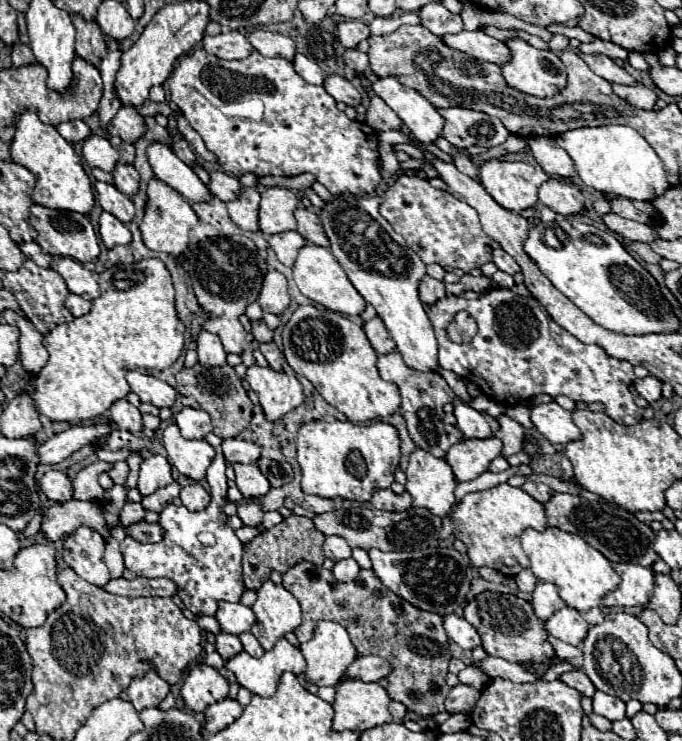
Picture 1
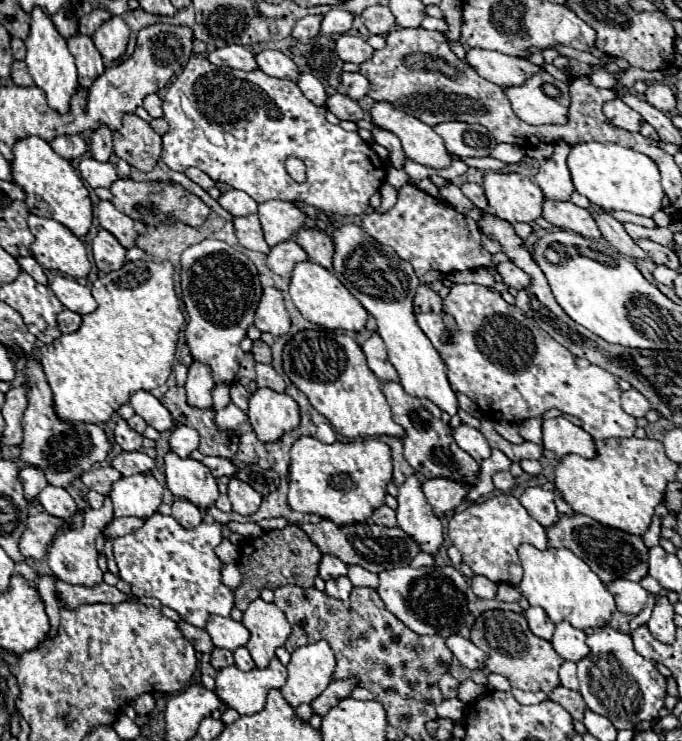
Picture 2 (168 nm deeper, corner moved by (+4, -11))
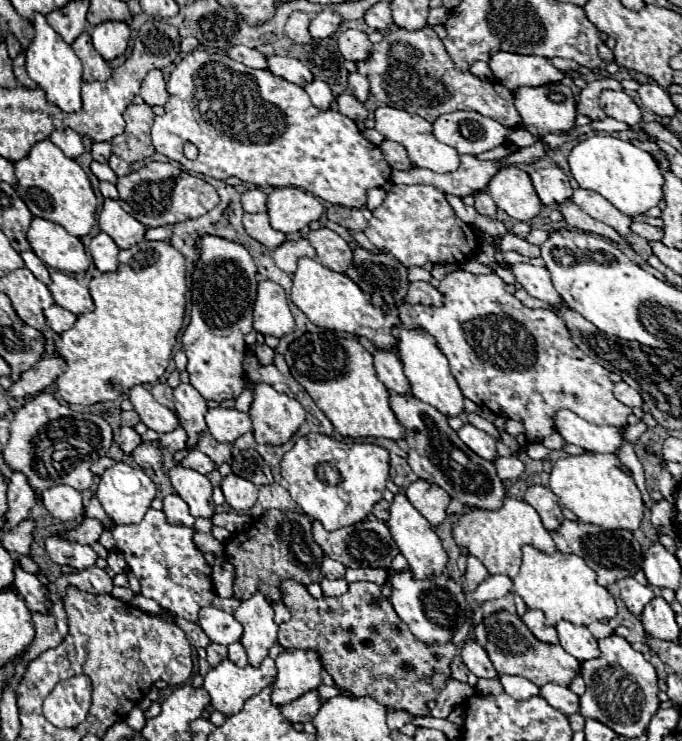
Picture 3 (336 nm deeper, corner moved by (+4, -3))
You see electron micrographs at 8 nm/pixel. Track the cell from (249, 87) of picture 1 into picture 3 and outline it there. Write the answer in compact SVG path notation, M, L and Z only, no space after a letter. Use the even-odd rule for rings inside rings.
M192 51L184 55L170 73L168 93L170 99L164 105L164 115L154 119L152 143L158 153L178 161L188 171L214 179L238 177L258 189L298 187L332 205L356 209L366 205L366 189L382 187L390 179L390 165L382 151L364 139L352 119L338 111L322 111L314 107L300 85L274 75L268 69L250 69L228 59L224 53ZM236 131L242 131L242 139L236 137ZM186 141L198 147L200 155L194 161L184 155Z

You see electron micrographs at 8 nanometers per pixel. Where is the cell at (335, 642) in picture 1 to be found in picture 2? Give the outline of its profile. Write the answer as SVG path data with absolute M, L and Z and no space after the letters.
M326 641L298 647L288 663L288 681L280 689L290 707L312 703L332 681L334 653Z

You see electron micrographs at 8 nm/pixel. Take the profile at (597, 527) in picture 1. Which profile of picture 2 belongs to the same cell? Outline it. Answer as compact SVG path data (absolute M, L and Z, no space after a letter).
M560 515L558 523L550 529L548 533L548 545L560 549L570 549L574 555L584 559L588 567L604 581L610 583L614 579L630 579L630 581L640 581L648 573L648 547L644 545L642 537L624 533L620 529L606 527L586 515Z

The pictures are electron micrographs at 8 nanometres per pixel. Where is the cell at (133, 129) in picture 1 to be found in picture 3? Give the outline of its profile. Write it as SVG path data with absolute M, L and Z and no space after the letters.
M128 105L124 111L126 129L122 135L116 135L112 139L112 153L122 157L126 163L144 161L154 155L150 129L154 123L152 107L142 105Z

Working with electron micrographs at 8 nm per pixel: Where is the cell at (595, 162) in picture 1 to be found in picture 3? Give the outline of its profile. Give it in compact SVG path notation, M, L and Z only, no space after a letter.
M594 135L574 145L568 157L572 177L578 181L582 189L590 189L600 193L606 201L610 201L618 211L626 215L640 215L648 209L656 207L662 195L662 173L658 163L646 151L634 147L628 141L620 141L612 135Z

